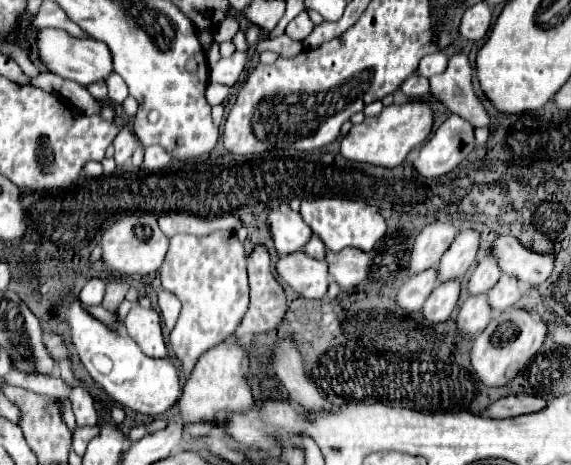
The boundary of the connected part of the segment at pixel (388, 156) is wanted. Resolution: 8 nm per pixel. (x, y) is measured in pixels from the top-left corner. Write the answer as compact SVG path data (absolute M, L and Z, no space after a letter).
M409 100L403 106L397 104L387 106L379 116L365 118L361 124L349 130L349 134L341 142L341 156L355 162L395 168L407 158L407 154L413 148L417 148L429 138L433 124L435 124L435 116L433 116L431 102L427 100Z

